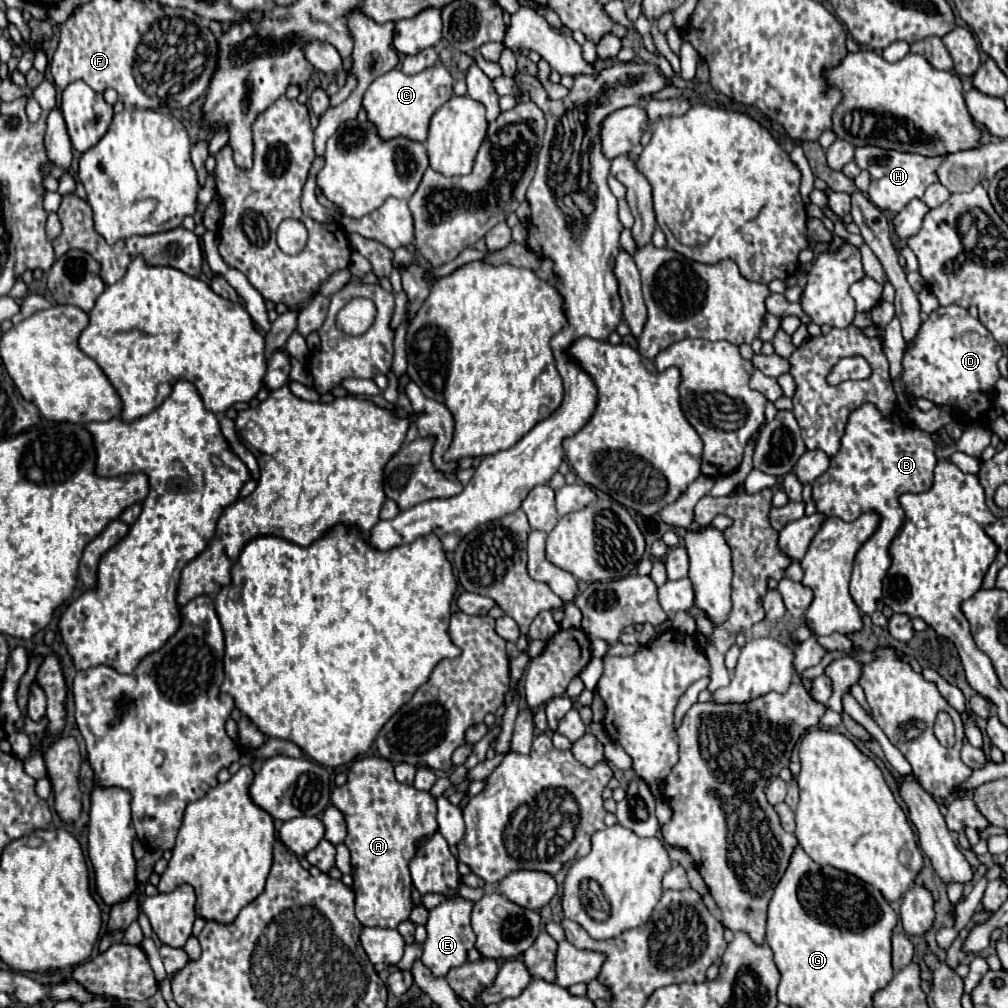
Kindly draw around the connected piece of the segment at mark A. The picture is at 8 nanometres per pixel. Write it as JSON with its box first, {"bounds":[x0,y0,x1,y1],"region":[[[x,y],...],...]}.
{"bounds":[330,757,438,929],"region":[[[364,757],[356,759],[348,771],[348,781],[342,787],[334,787],[330,803],[344,813],[348,835],[344,845],[352,855],[352,877],[356,893],[356,917],[364,927],[386,927],[396,929],[402,921],[408,919],[412,911],[410,891],[412,879],[408,871],[410,859],[418,853],[420,841],[432,837],[438,831],[436,823],[436,797],[428,791],[418,791],[414,785],[398,783],[388,759],[382,757]]]}

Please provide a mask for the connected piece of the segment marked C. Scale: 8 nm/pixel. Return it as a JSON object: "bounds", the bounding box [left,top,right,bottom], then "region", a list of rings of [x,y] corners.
{"bounds":[362,63,452,143],"region":[[[442,63],[428,67],[416,75],[406,75],[400,69],[392,69],[380,75],[364,93],[362,107],[368,115],[368,121],[376,125],[378,137],[382,141],[406,137],[418,143],[424,143],[428,137],[430,117],[438,107],[442,107],[452,95],[452,75]]]}

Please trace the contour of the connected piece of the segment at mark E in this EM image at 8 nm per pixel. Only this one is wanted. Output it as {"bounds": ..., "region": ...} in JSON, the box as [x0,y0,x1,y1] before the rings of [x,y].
{"bounds":[422,897,476,977],"region":[[[462,897],[446,899],[436,909],[430,911],[430,917],[426,921],[428,935],[422,945],[422,963],[434,973],[434,977],[446,977],[450,969],[460,967],[468,961],[468,951],[474,947],[474,939],[476,939],[470,927],[470,911],[472,911],[472,903]]]}

